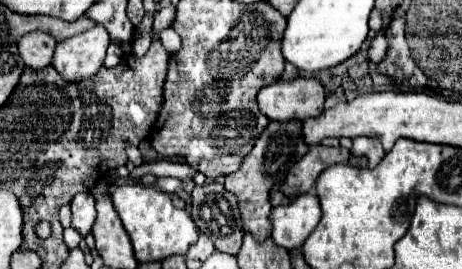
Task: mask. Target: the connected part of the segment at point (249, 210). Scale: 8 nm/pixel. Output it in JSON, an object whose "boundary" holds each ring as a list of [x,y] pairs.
{"boundary":[[[292,119],[292,121],[270,121],[268,127],[262,131],[258,137],[254,149],[244,157],[242,167],[234,173],[230,173],[224,181],[224,187],[238,197],[240,213],[242,213],[242,223],[244,229],[250,231],[258,241],[264,237],[270,237],[270,189],[276,181],[284,181],[286,171],[290,165],[298,163],[308,151],[308,145],[302,137],[302,121]]]}

